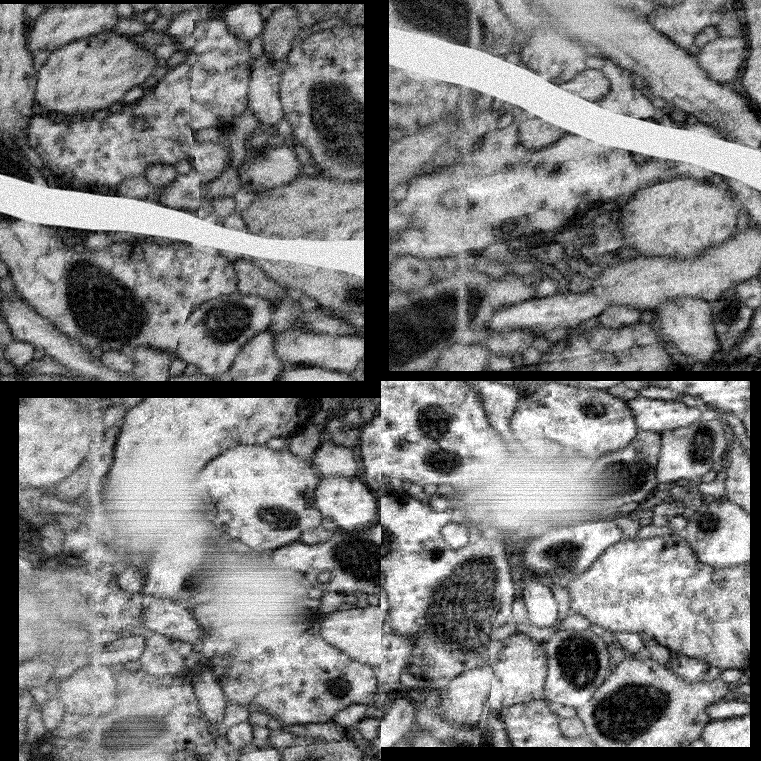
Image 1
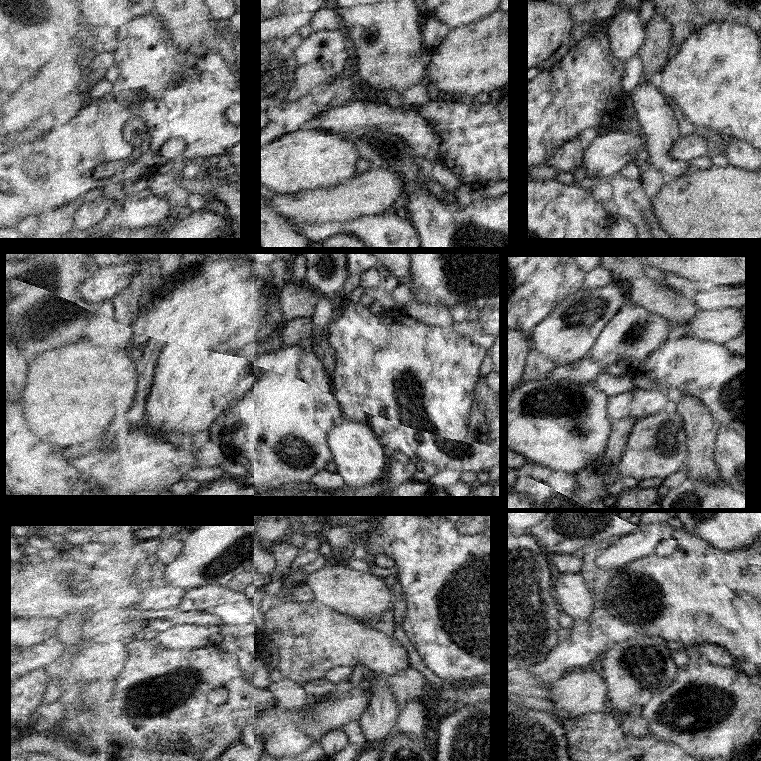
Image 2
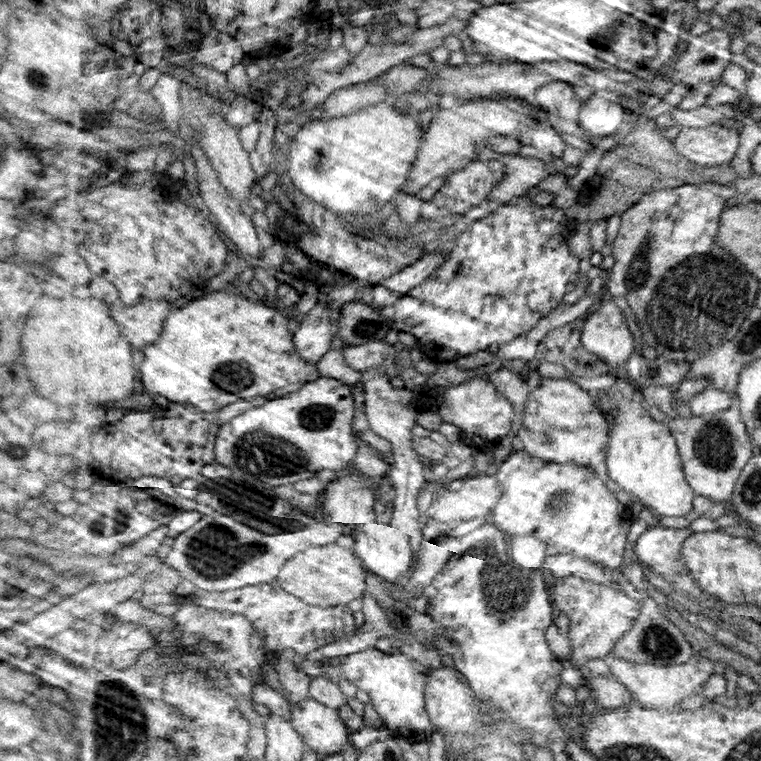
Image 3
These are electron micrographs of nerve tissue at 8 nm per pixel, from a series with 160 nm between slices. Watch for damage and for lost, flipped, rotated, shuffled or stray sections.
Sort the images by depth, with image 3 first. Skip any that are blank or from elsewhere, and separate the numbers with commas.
3, 2, 1

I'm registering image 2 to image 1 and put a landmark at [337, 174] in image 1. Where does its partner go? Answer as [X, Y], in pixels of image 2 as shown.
[720, 164]

